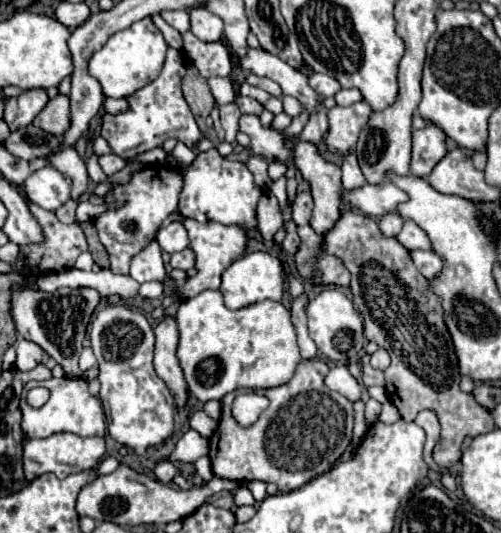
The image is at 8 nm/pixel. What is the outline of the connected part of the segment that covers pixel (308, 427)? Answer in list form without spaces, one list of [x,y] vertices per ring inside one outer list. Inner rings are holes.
[[[306,359],[298,365],[296,375],[288,383],[260,391],[264,397],[268,397],[270,405],[252,427],[240,427],[234,421],[230,405],[238,391],[228,393],[222,399],[216,453],[214,435],[210,439],[208,457],[214,475],[242,483],[260,479],[264,483],[276,483],[282,493],[288,493],[326,473],[350,445],[354,423],[352,403],[344,395],[326,389],[326,373],[328,365],[322,359]]]

